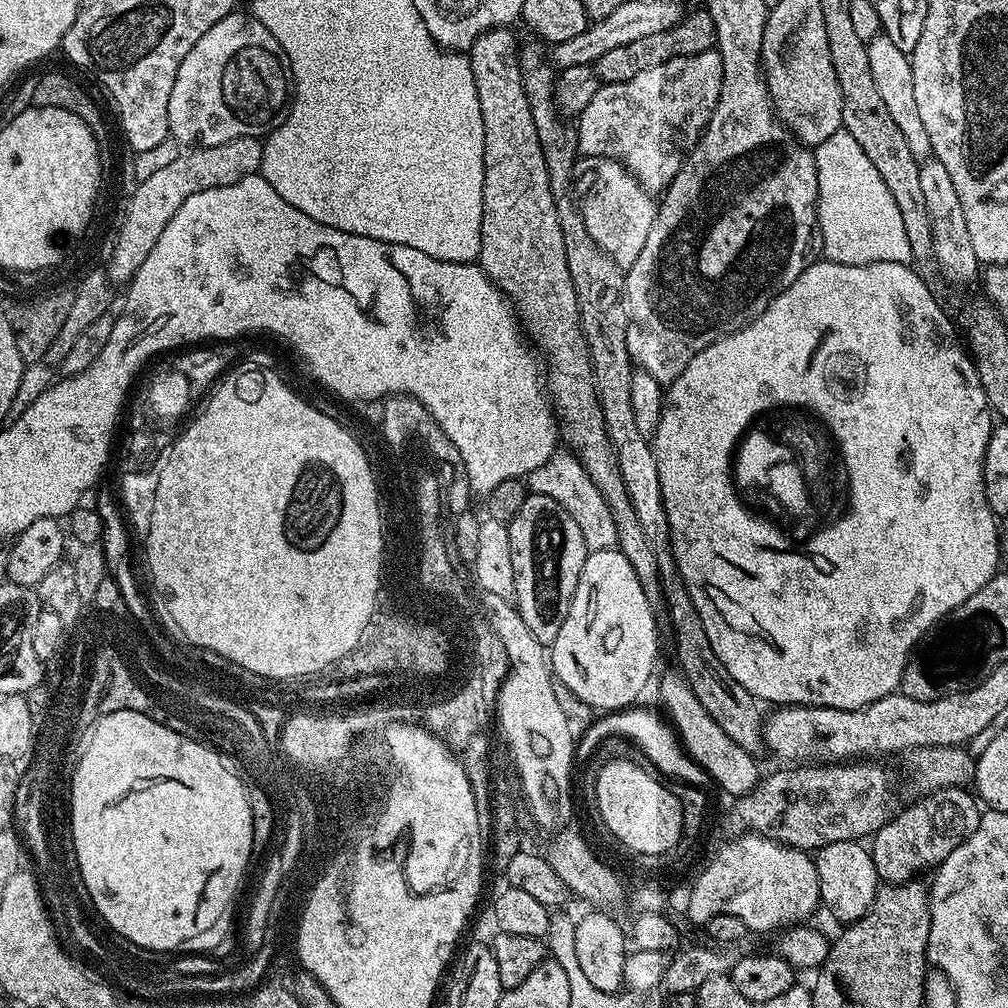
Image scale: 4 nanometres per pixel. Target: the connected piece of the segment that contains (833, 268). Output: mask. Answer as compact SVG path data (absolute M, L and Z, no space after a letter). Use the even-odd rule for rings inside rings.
M821 258L809 266L791 286L779 292L757 320L751 320L744 328L731 332L730 335L724 336L720 340L715 340L710 346L706 346L706 350L694 354L694 358L690 358L686 370L682 370L682 374L678 374L676 381L667 385L666 388L664 409L656 427L656 435L651 437L650 443L652 453L658 464L658 482L662 482L662 502L666 510L666 518L670 522L672 553L676 559L676 565L686 582L686 590L690 590L690 598L694 602L694 606L698 606L698 615L702 618L702 626L706 626L706 638L710 638L710 646L714 646L714 654L718 654L718 662L722 662L722 666L726 666L726 670L730 674L730 678L734 678L734 682L746 686L746 690L751 696L756 697L761 702L769 700L772 706L807 706L810 708L850 710L851 708L865 708L867 704L873 704L882 698L893 695L899 689L900 680L904 676L904 667L908 664L908 657L912 655L926 633L931 628L937 627L941 623L939 620L943 621L954 609L962 606L962 602L966 602L966 598L978 594L978 590L982 590L982 586L986 586L986 582L990 582L992 577L997 575L999 569L996 568L1000 564L1000 536L996 533L998 517L996 513L990 510L990 502L986 498L986 486L984 485L984 459L986 458L986 446L990 442L990 434L994 427L994 413L988 407L986 390L982 390L982 382L976 373L976 365L972 363L971 355L966 351L965 345L958 335L958 328L953 317L951 320L944 313L943 306L936 301L935 294L928 289L927 282L914 269L915 267L898 262L843 264ZM772 400L800 400L800 404L812 404L820 412L825 412L828 421L832 423L832 427L836 427L837 435L840 436L840 444L844 444L844 452L848 452L848 468L852 468L852 480L848 483L846 493L846 511L836 523L836 528L832 528L832 532L824 532L824 536L814 534L812 544L808 544L808 548L800 548L800 552L796 552L796 548L788 548L788 544L784 544L784 540L780 540L780 536L776 536L776 532L772 532L772 528L764 528L764 524L756 524L756 520L748 520L748 516L744 516L744 512L740 512L740 504L736 504L736 500L732 500L732 488L728 488L728 448L732 448L732 440L736 440L736 432L740 432L740 428L744 428L744 420L748 420L748 416L752 416L752 412L756 412L756 408L764 408L764 404L772 404Z

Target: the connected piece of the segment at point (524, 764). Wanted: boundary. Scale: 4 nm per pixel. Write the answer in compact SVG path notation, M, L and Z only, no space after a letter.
M485 592L482 605L494 622L499 647L504 648L508 656L507 676L499 688L499 696L495 698L494 712L500 715L500 732L508 743L528 812L538 824L567 825L571 818L568 791L574 785L574 728L554 698L551 685L554 673L546 645L530 634L515 603L498 594Z

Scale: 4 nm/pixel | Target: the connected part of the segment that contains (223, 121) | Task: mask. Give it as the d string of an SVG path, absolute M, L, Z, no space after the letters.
M234 10L226 18L214 22L214 26L210 26L210 30L206 30L206 34L202 34L202 38L198 38L198 42L194 42L194 50L190 50L190 54L186 54L186 58L182 58L182 66L178 66L178 78L174 78L174 90L170 90L168 130L171 139L176 140L180 146L187 146L189 149L213 148L214 146L222 146L222 142L230 142L239 136L264 138L279 124L286 122L288 109L292 103L292 89L294 87L292 67L288 64L282 46L278 46L278 38L274 38L274 34L270 34L270 30L266 30L266 26L262 26L262 22L258 22L255 16L247 11L244 11L245 13L240 11Z

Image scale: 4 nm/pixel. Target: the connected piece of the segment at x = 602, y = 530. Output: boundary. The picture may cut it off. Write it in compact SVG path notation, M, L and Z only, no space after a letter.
M557 450L550 459L542 462L538 470L526 477L526 488L531 495L554 498L582 533L582 542L586 542L589 552L610 550L617 547L618 526L614 526L614 514L610 514L610 506L606 506L606 498L598 494L598 486L590 482L590 474L580 464L579 458L568 450Z

